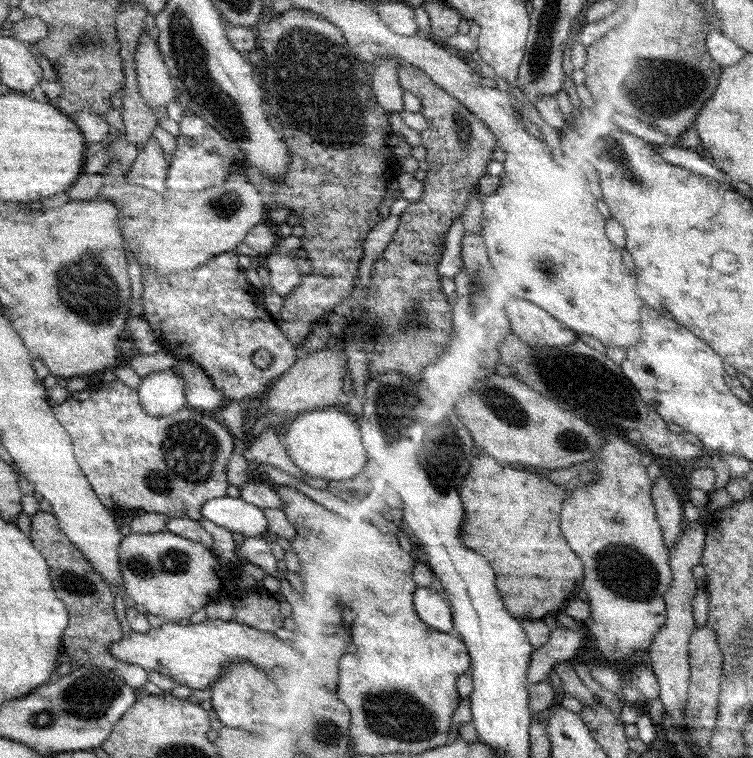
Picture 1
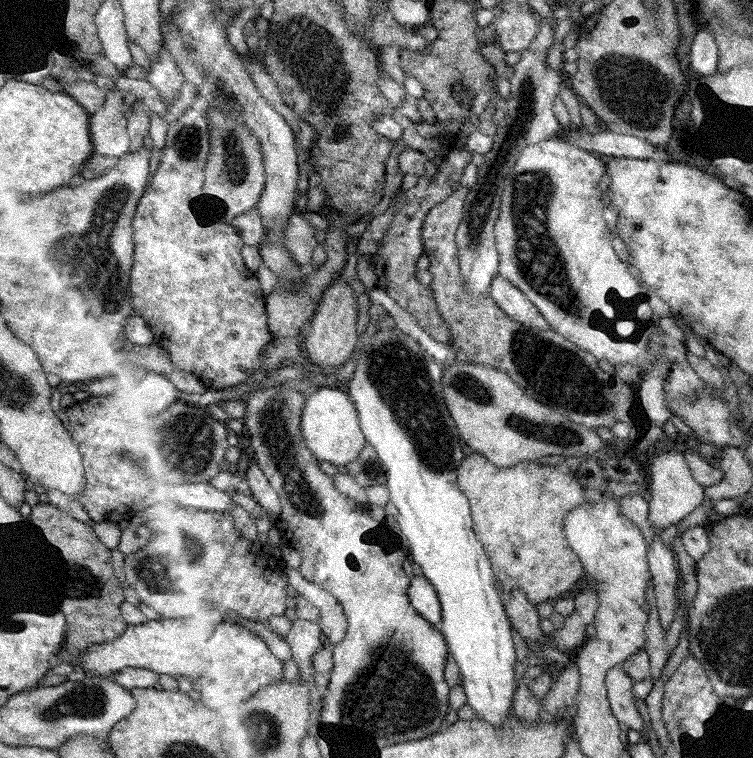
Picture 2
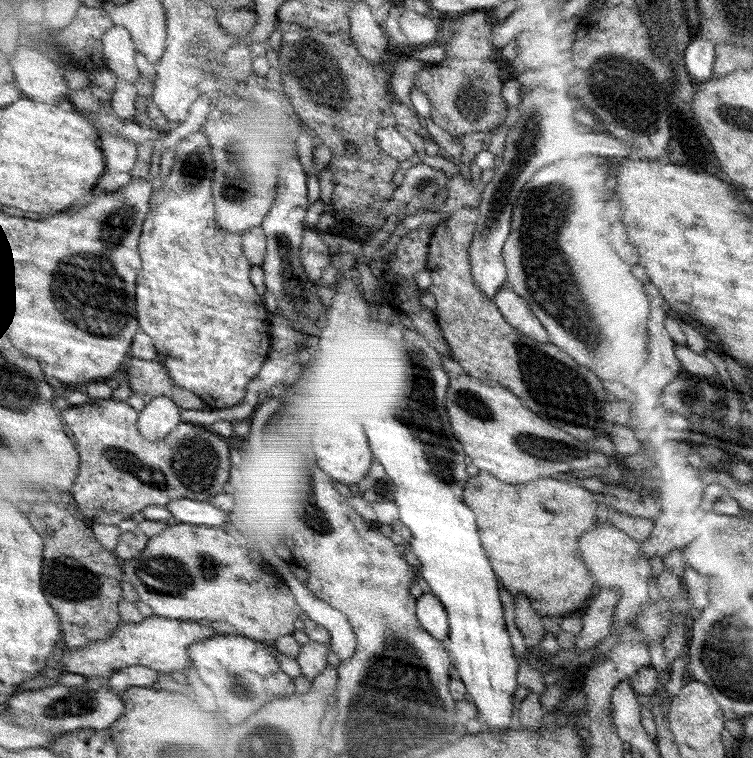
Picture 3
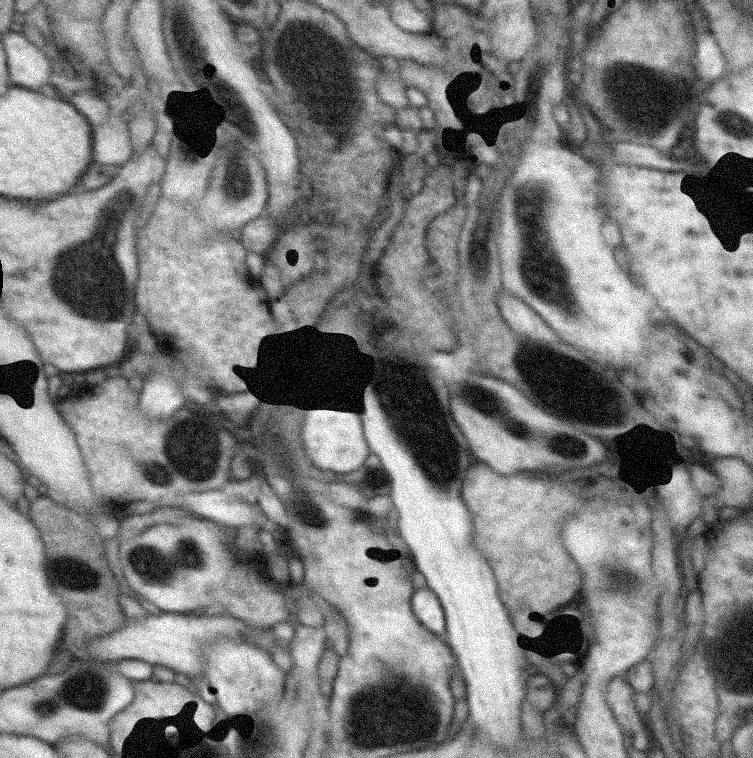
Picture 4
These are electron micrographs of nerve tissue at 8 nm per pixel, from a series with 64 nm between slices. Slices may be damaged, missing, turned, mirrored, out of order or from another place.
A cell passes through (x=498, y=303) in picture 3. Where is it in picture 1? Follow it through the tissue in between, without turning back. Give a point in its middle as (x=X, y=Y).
(x=538, y=329)

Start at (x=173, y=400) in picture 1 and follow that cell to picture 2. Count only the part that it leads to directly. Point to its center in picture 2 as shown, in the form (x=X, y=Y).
(x=153, y=394)

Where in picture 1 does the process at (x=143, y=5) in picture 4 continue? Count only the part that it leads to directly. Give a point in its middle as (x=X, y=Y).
(x=154, y=82)

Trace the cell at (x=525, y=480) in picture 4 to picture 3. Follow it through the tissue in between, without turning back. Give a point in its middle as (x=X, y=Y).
(x=529, y=530)

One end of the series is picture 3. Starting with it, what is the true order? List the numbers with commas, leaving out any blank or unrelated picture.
3, 2, 4, 1

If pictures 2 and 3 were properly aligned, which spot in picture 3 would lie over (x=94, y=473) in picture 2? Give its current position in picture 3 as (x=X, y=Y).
(x=93, y=473)

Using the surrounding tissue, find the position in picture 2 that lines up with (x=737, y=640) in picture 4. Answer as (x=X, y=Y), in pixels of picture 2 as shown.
(x=733, y=631)

